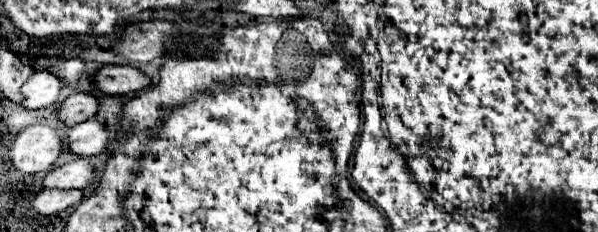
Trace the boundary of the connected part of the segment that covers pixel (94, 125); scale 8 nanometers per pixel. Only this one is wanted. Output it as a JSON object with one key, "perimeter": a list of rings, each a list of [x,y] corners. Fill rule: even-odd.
{"perimeter":[[[91,119],[71,127],[69,133],[65,135],[65,145],[69,147],[71,153],[79,157],[91,157],[91,155],[103,153],[107,149],[107,143],[115,139],[115,135],[117,135],[117,129],[111,129]]]}

